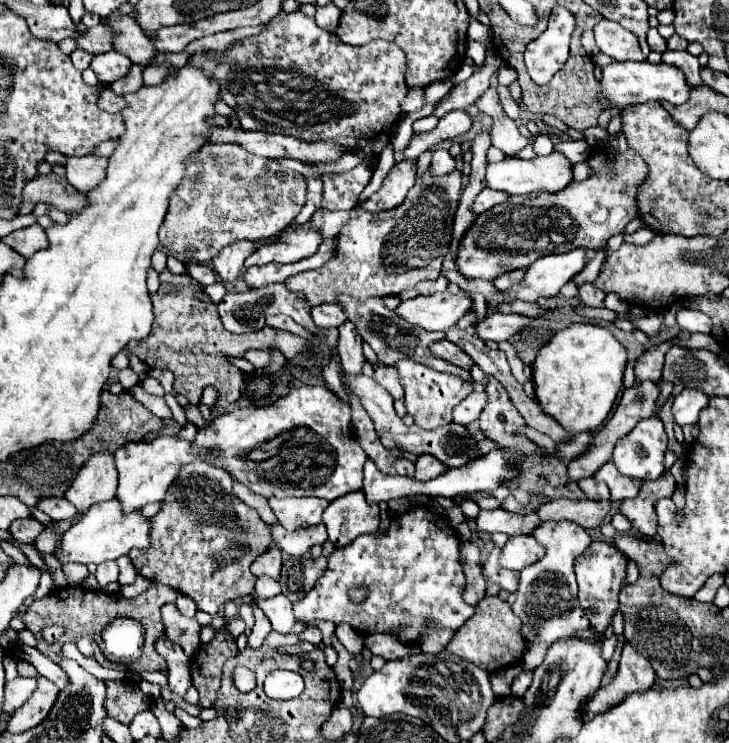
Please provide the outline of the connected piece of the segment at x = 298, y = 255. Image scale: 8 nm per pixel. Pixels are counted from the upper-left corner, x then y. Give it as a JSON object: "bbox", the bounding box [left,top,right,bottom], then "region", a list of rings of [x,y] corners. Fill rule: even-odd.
{"bbox":[246,225,320,269],"region":[[[308,225],[296,229],[288,227],[286,235],[280,237],[274,245],[264,245],[254,251],[246,259],[246,269],[262,267],[268,263],[296,263],[300,259],[314,255],[320,243],[320,233],[312,233]]]}

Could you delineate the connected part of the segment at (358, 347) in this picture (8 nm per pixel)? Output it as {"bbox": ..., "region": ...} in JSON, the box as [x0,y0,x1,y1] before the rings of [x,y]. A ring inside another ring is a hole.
{"bbox":[338,321,364,375],"region":[[[346,321],[340,325],[340,339],[338,339],[338,355],[342,359],[342,369],[346,375],[362,375],[362,365],[364,365],[364,353],[362,353],[362,337],[356,333],[356,327]]]}

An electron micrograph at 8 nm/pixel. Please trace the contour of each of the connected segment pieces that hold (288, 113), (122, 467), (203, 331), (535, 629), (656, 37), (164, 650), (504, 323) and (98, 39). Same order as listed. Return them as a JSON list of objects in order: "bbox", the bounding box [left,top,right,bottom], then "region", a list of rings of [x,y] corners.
[{"bbox":[216,11,408,157],"region":[[[280,11],[268,23],[266,31],[218,53],[224,57],[220,69],[216,69],[216,77],[220,77],[220,97],[236,111],[244,131],[292,135],[302,141],[334,139],[340,141],[340,145],[348,145],[348,149],[360,147],[364,153],[376,153],[378,157],[381,152],[376,152],[376,139],[382,137],[382,133],[388,135],[404,115],[400,109],[400,101],[404,101],[408,93],[408,85],[404,83],[404,53],[400,53],[396,45],[388,45],[388,41],[374,41],[360,47],[346,45],[338,35],[320,29],[314,19],[302,11]]]},{"bbox":[116,433,202,511],"region":[[[178,433],[158,435],[152,441],[130,441],[116,451],[116,467],[118,467],[118,493],[116,497],[122,501],[124,511],[142,509],[146,503],[154,503],[164,499],[170,485],[178,479],[180,467],[188,461],[202,459],[192,453],[194,441],[180,439]]]},{"bbox":[128,269,314,407],"region":[[[168,269],[160,273],[160,289],[152,295],[154,305],[154,327],[152,333],[142,341],[130,341],[128,349],[140,357],[148,367],[164,367],[174,373],[174,389],[188,397],[190,403],[198,405],[204,387],[214,385],[220,391],[216,407],[228,407],[242,397],[246,387],[245,373],[230,363],[230,357],[242,357],[250,349],[272,351],[278,349],[288,361],[314,349],[308,339],[302,339],[290,331],[264,327],[256,333],[230,333],[222,327],[216,313],[216,305],[206,299],[202,285],[192,281],[188,273],[174,275]]]},{"bbox":[512,521,592,671],"region":[[[546,521],[534,531],[534,539],[540,545],[544,545],[546,555],[534,565],[520,571],[516,601],[512,603],[512,611],[522,619],[520,635],[526,643],[526,651],[522,657],[524,671],[532,671],[538,665],[542,665],[546,651],[554,641],[590,629],[590,621],[584,609],[580,607],[576,595],[576,577],[574,577],[574,559],[580,553],[584,553],[584,549],[592,543],[588,531],[580,525],[572,525],[570,521],[560,523]]]},{"bbox":[646,27,666,53],"region":[[[654,27],[648,31],[646,41],[650,45],[650,51],[658,51],[658,53],[664,53],[666,51],[666,39]]]},{"bbox":[156,637,192,697],"region":[[[160,637],[160,641],[156,643],[156,649],[158,649],[158,653],[162,653],[162,657],[168,663],[170,691],[184,697],[188,687],[192,685],[188,657],[184,657],[184,651],[176,649],[176,645],[172,645],[172,641],[168,641],[166,637]]]},{"bbox":[474,313,530,341],"region":[[[488,313],[482,321],[474,325],[474,333],[482,341],[508,341],[514,333],[522,331],[530,323],[528,317],[522,315],[504,315],[504,313]]]},{"bbox":[76,23,112,55],"region":[[[100,23],[98,27],[92,27],[84,33],[80,33],[76,39],[78,49],[84,49],[92,55],[96,53],[106,53],[112,49],[112,37],[108,37],[108,29],[104,29],[104,25]]]}]

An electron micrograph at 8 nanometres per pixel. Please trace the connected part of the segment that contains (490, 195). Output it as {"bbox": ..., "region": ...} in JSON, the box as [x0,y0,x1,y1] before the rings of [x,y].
{"bbox":[472,189,508,215],"region":[[[484,189],[484,191],[480,191],[478,197],[476,197],[476,201],[474,201],[474,205],[472,205],[472,213],[474,213],[474,215],[480,215],[480,213],[492,209],[492,207],[498,205],[498,203],[504,203],[506,199],[508,199],[508,193],[504,193],[504,191]]]}

